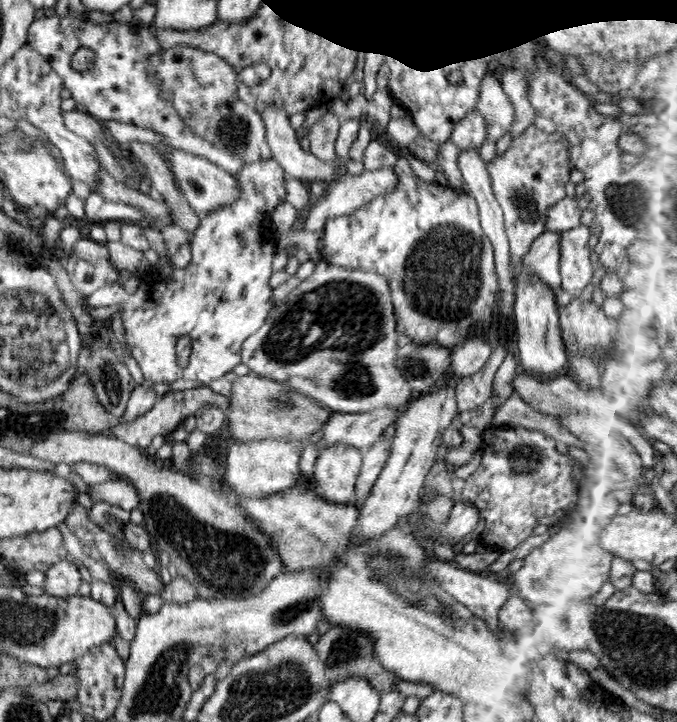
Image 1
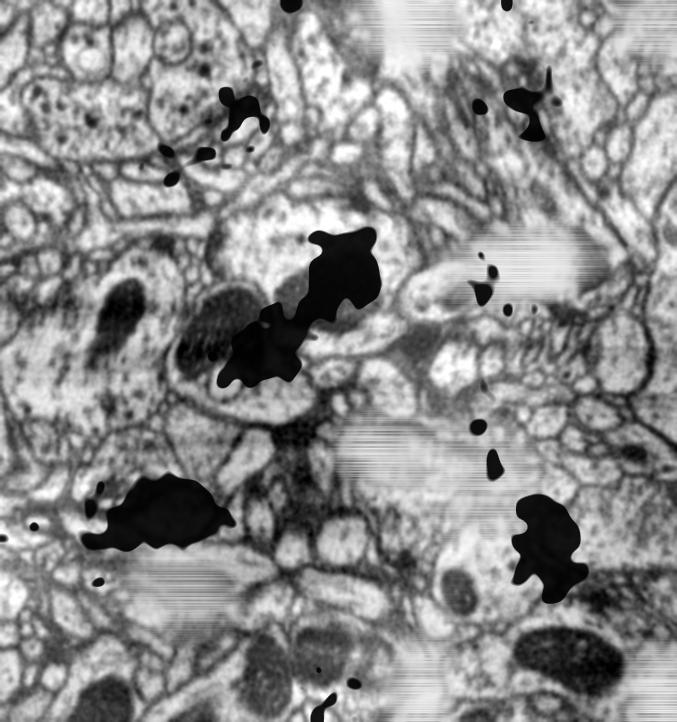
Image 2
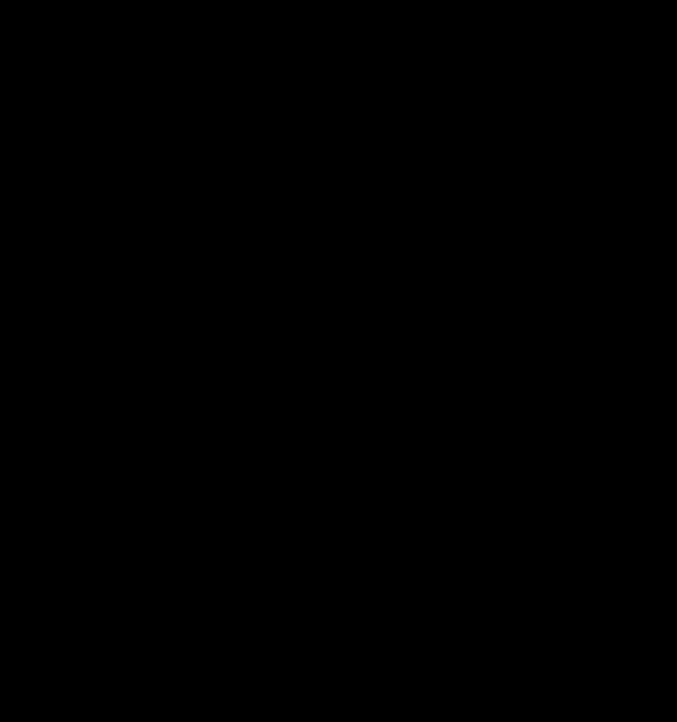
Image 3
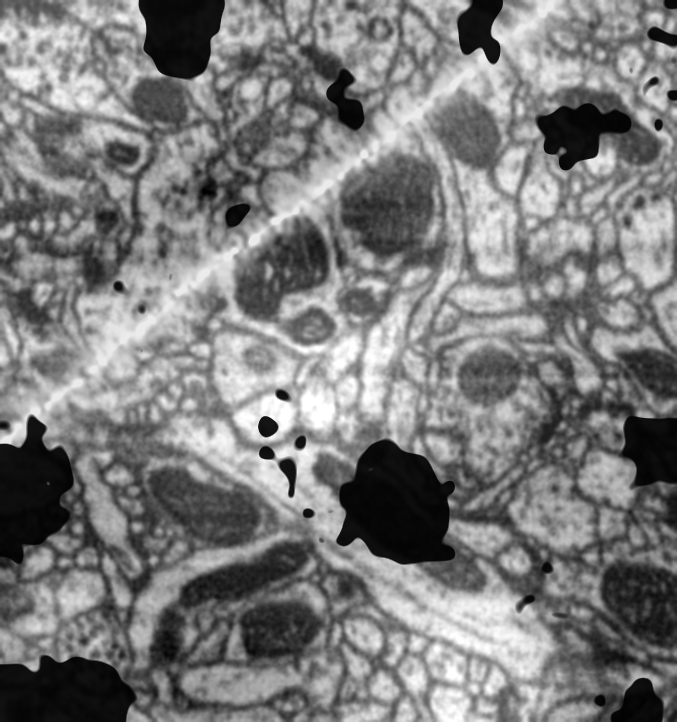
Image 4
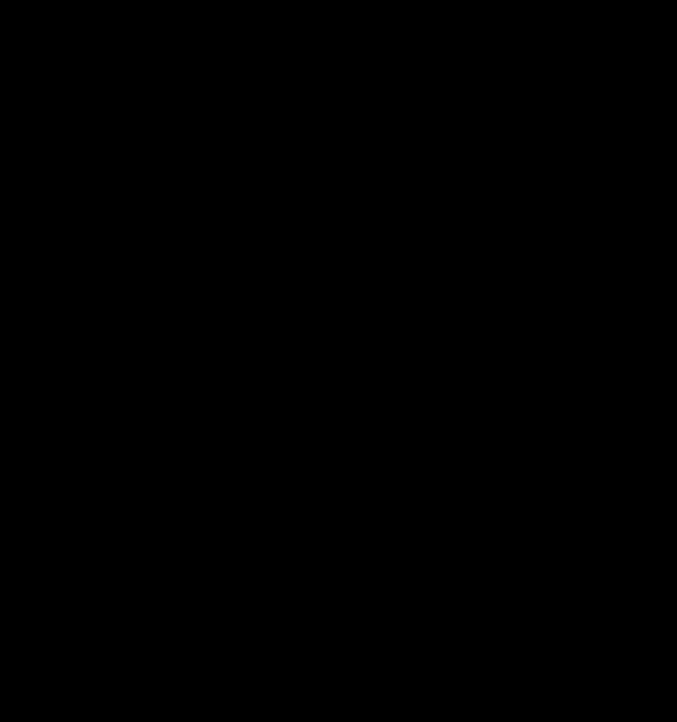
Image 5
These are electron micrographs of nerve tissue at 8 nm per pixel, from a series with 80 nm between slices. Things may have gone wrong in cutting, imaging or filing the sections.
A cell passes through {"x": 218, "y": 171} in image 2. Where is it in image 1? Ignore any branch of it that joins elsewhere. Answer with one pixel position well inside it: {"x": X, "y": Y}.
{"x": 284, "y": 141}

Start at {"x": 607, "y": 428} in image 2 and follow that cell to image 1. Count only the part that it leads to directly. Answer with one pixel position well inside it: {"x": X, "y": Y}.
{"x": 670, "y": 401}

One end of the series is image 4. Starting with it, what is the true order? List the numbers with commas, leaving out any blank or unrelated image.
4, 1, 2

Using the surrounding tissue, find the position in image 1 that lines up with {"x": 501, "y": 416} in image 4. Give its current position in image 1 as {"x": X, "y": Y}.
{"x": 533, "y": 497}

